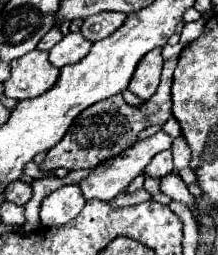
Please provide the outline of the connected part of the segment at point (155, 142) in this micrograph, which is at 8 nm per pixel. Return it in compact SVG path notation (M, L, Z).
M158 130L154 136L148 136L144 140L138 140L130 150L122 152L108 164L98 166L88 178L80 182L82 194L86 200L98 198L98 200L112 200L116 194L120 194L132 178L142 174L146 164L152 160L154 154L168 150L172 146L172 138Z

